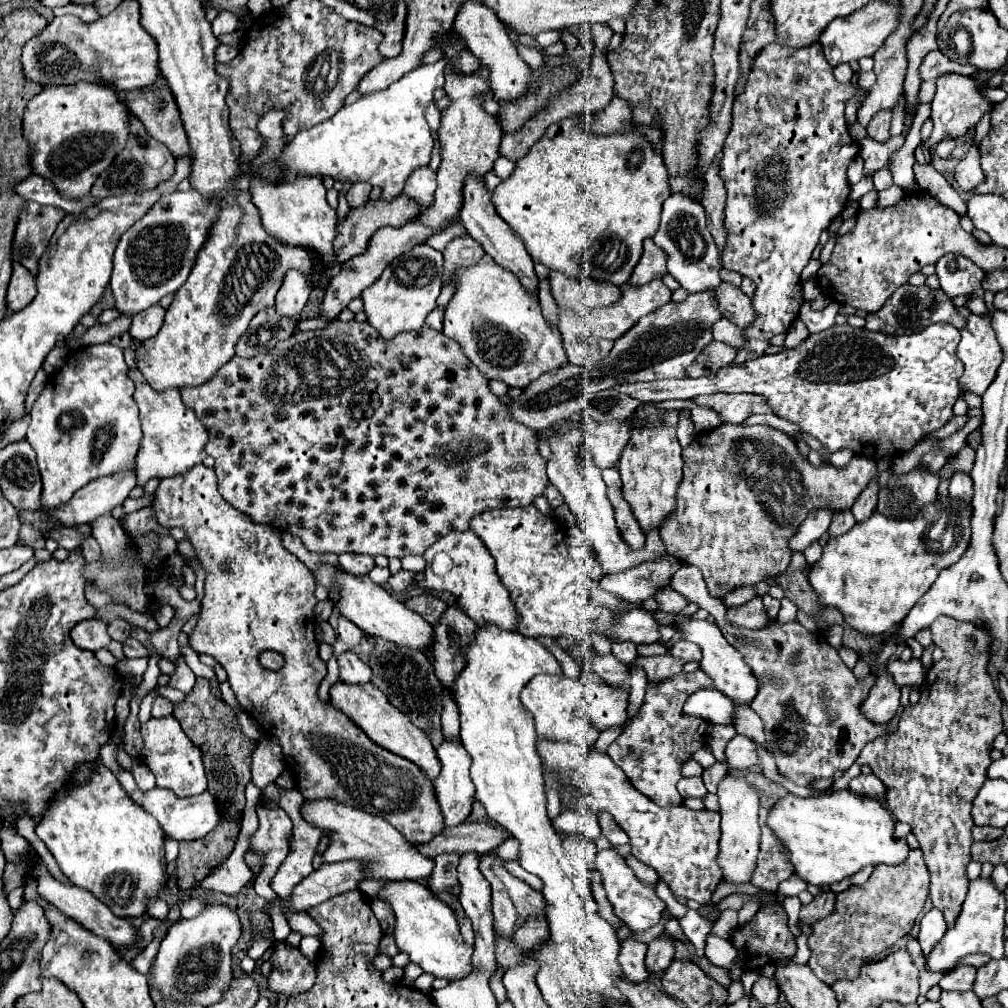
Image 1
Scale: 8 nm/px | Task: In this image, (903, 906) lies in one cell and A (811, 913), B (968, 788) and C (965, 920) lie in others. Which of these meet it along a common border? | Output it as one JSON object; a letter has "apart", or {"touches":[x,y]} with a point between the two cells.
{"A":{"touches":[828,914]},"B":{"touches":[928,871]},"C":"apart"}

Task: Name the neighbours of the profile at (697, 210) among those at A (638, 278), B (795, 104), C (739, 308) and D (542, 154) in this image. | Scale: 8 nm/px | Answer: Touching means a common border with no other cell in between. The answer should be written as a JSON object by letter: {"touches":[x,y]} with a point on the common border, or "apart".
{"A":{"touches":[662,251]},"B":{"touches":[720,260]},"C":{"touches":[714,286]},"D":{"touches":[660,215]}}

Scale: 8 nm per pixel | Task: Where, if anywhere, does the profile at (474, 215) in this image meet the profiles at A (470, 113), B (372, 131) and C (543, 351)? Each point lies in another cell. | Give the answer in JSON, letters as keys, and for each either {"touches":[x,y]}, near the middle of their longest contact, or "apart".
{"A":{"touches":[463,191]},"B":"apart","C":{"touches":[511,272]}}

